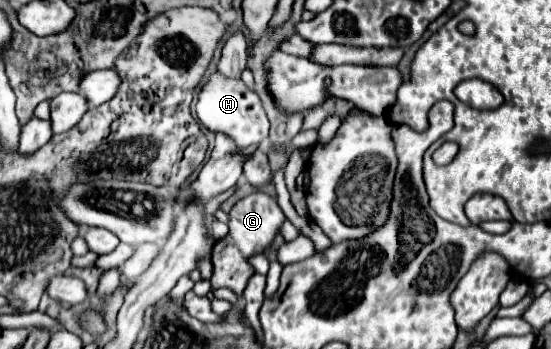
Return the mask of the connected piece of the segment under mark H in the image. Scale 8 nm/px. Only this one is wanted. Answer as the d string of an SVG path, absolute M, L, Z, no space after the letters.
M218 72L212 74L208 84L202 88L198 96L198 104L196 104L196 114L198 114L198 120L208 130L228 134L238 144L238 148L260 144L270 130L270 122L268 122L268 116L262 108L258 94L248 90L242 80L226 80Z

